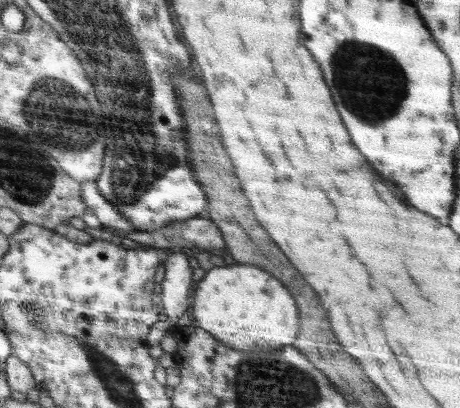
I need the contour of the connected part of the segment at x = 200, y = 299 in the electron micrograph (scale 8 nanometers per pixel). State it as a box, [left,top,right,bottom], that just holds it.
[191,264,299,350]

